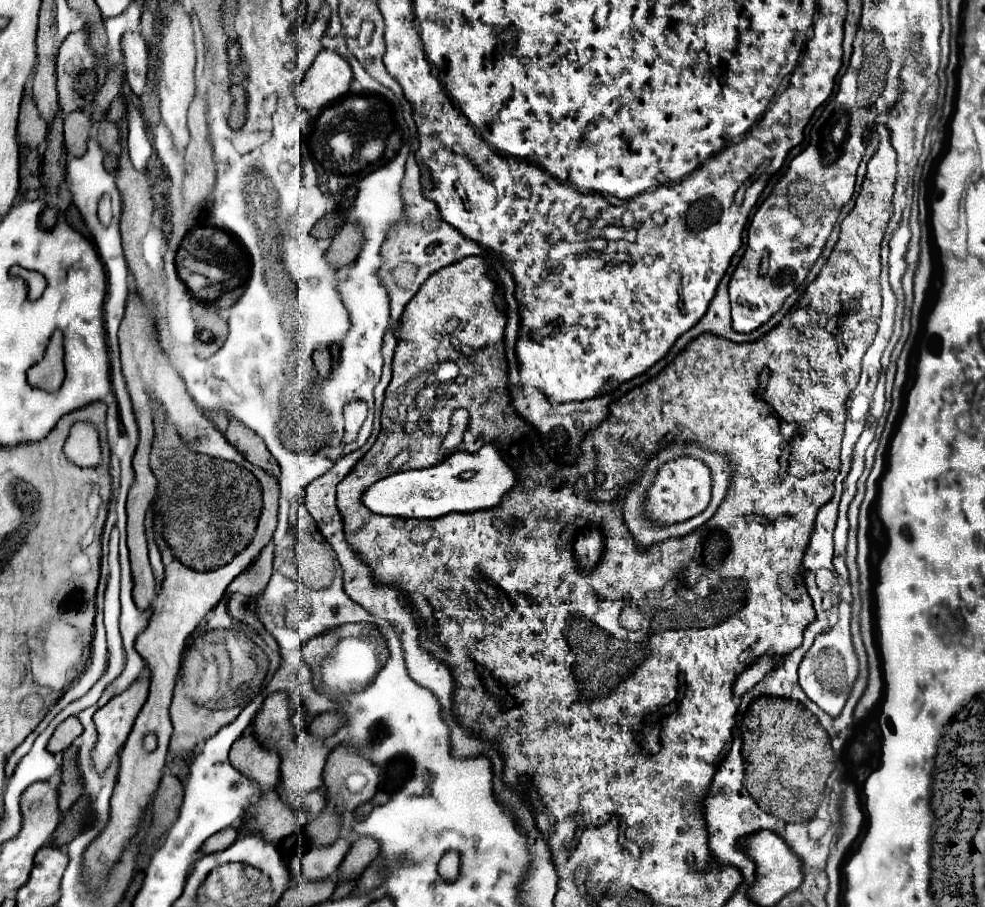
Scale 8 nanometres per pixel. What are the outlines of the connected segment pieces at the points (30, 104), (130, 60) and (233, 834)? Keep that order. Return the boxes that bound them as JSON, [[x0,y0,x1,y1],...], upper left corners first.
[[18,95,48,147],[122,31,148,95],[202,827,240,853]]

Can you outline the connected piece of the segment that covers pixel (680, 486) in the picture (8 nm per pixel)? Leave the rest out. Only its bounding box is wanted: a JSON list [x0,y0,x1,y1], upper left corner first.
[644,457,712,527]

